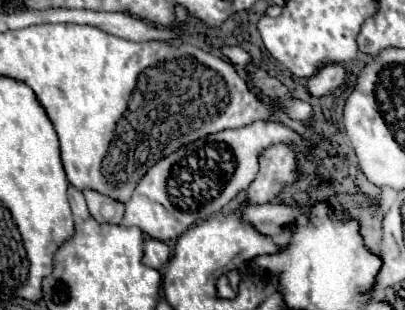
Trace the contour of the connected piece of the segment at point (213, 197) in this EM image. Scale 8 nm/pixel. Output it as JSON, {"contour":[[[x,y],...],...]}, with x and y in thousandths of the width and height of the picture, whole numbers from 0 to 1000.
{"contour":[[[632,390],[593,416],[553,416],[484,461],[464,461],[425,500],[385,519],[356,577],[336,597],[326,642],[311,655],[306,732],[346,732],[380,771],[425,777],[479,719],[548,681],[593,616],[602,616],[637,558],[637,500],[672,461],[721,461],[751,481],[775,481],[780,461],[746,448],[701,397]]]}

